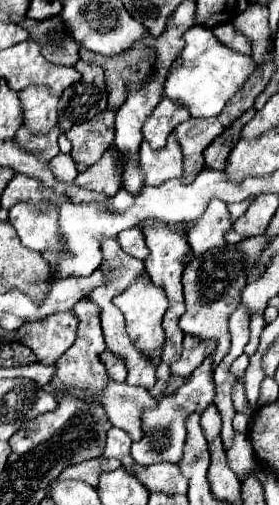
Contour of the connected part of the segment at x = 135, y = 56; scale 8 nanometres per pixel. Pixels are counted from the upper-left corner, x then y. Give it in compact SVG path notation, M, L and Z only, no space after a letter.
M146 34L136 46L128 48L126 52L120 52L118 56L94 54L90 58L92 64L96 64L104 70L106 86L108 86L108 108L118 110L126 100L128 84L138 82L144 74L150 72L148 70L150 66L144 60L146 52L142 52L142 50L146 44L152 44L152 42L154 42L154 38L150 34Z

